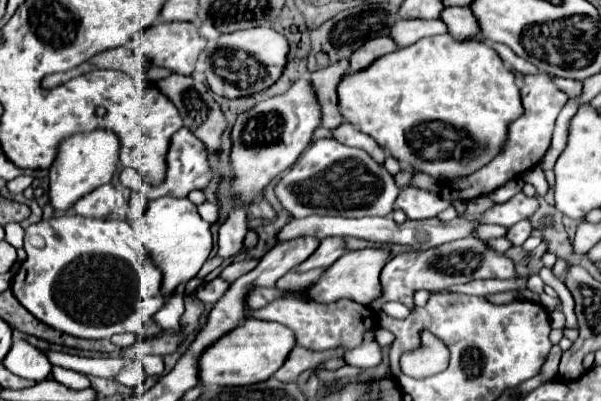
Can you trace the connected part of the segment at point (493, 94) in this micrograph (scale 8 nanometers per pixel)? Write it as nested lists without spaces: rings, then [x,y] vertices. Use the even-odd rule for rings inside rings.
[[[451,35],[425,37],[405,49],[383,55],[373,65],[343,75],[337,85],[337,99],[345,121],[357,125],[361,133],[381,143],[399,163],[411,165],[437,181],[469,175],[487,165],[499,153],[507,125],[523,113],[515,75],[503,67],[501,57],[479,35],[463,41],[455,41]],[[435,123],[457,129],[455,135],[459,137],[429,137],[429,125],[433,127]]]

